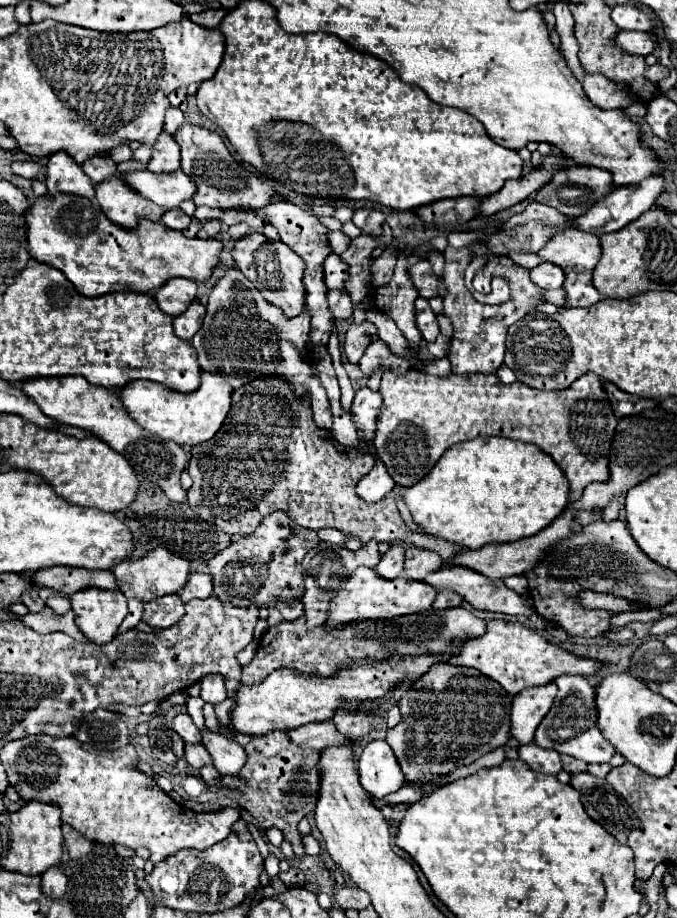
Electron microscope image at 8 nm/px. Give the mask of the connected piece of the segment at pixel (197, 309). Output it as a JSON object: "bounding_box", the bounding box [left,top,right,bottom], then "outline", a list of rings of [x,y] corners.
{"bounding_box":[173,300,205,340],"outline":[[[193,300],[183,314],[173,318],[175,334],[183,340],[191,340],[195,336],[195,332],[201,328],[203,316],[205,316],[205,306],[199,300]]]}

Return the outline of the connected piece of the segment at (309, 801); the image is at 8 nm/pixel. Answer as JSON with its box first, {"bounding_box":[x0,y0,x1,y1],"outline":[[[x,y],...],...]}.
{"bounding_box":[223,730,317,858],"outline":[[[273,730],[263,736],[253,736],[251,742],[245,746],[247,752],[247,764],[241,770],[239,780],[243,782],[229,782],[227,776],[223,776],[223,782],[229,788],[237,788],[247,796],[247,802],[243,804],[245,810],[251,812],[251,816],[259,822],[261,828],[275,826],[283,832],[285,840],[293,846],[293,852],[297,858],[305,856],[301,836],[297,832],[297,824],[303,816],[313,812],[313,804],[317,800],[317,750],[311,748],[297,748],[289,742],[285,732]]]}

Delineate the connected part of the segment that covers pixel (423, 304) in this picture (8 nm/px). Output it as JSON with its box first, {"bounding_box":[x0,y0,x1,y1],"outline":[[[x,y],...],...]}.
{"bounding_box":[415,298,439,342],"outline":[[[425,298],[415,300],[415,324],[421,330],[423,338],[427,342],[433,342],[439,336],[439,326],[435,320],[435,312],[431,310],[429,302]]]}

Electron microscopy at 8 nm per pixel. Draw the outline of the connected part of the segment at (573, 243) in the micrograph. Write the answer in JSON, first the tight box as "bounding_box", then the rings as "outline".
{"bounding_box":[503,202,601,306],"outline":[[[539,202],[527,204],[525,210],[521,210],[515,216],[511,216],[503,224],[503,228],[515,228],[515,226],[521,226],[521,224],[533,222],[533,220],[539,220],[547,228],[553,230],[553,236],[549,238],[549,242],[539,252],[521,252],[521,250],[515,250],[515,252],[509,252],[507,256],[515,264],[521,264],[525,268],[535,268],[541,262],[553,262],[553,264],[559,264],[561,268],[565,268],[565,274],[567,274],[567,280],[563,284],[563,288],[567,292],[567,304],[565,306],[593,306],[595,302],[599,302],[601,300],[601,294],[593,288],[593,280],[591,280],[591,272],[593,272],[593,268],[597,266],[597,262],[601,258],[599,238],[593,236],[593,234],[589,234],[589,232],[583,232],[577,226],[571,226],[569,218],[563,216],[557,208],[545,206],[545,204],[539,204]]]}

